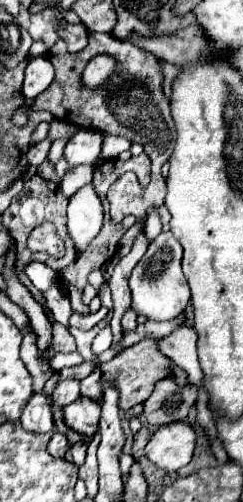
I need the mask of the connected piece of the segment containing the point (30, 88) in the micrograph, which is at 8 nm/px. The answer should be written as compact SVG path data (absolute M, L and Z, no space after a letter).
M47 56L31 58L31 62L25 68L21 94L25 98L35 98L35 92L43 92L51 82L53 82L53 66L47 60Z

